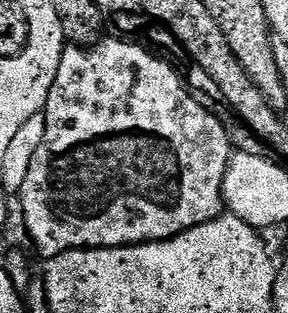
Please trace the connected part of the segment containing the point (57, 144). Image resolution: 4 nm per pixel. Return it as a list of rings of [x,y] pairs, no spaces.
[[[101,39],[99,42],[93,43],[91,46],[69,43],[67,47],[65,47],[58,65],[57,77],[54,79],[54,84],[50,88],[49,100],[45,102],[42,111],[43,116],[46,118],[46,135],[42,138],[42,143],[38,146],[38,151],[34,153],[34,158],[30,162],[30,170],[26,174],[26,182],[22,182],[18,193],[20,212],[24,215],[24,228],[28,231],[29,238],[36,243],[37,250],[44,255],[44,258],[51,258],[58,254],[66,254],[67,252],[71,252],[74,248],[129,248],[135,244],[156,244],[160,240],[174,238],[194,226],[210,222],[215,216],[221,215],[226,208],[223,198],[223,179],[226,178],[227,166],[232,160],[234,149],[224,129],[224,123],[221,122],[213,112],[206,110],[202,106],[198,106],[198,102],[194,102],[194,98],[188,93],[187,83],[182,79],[181,73],[179,76],[166,61],[159,60],[156,56],[151,56],[146,49],[139,48],[136,44],[127,44],[124,40],[103,40],[104,39]]]

